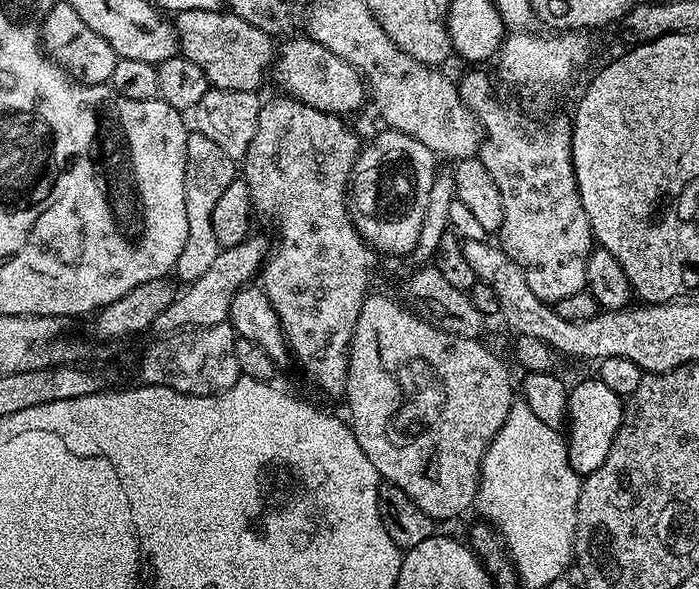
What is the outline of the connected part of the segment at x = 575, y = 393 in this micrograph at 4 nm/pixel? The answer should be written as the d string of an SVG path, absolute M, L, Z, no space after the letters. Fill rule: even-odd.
M589 378L581 384L572 384L568 393L568 423L566 425L566 443L568 461L581 478L589 476L610 454L614 438L620 429L624 417L625 401L614 390L609 390L601 380Z

